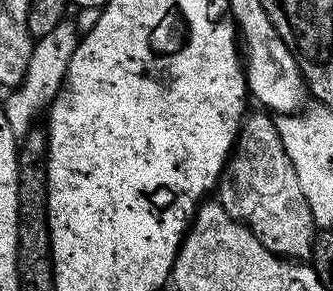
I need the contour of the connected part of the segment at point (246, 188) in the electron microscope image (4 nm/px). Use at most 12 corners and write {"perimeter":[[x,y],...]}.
{"perimeter":[[266,111],[244,119],[217,200],[270,251],[317,233]]}

